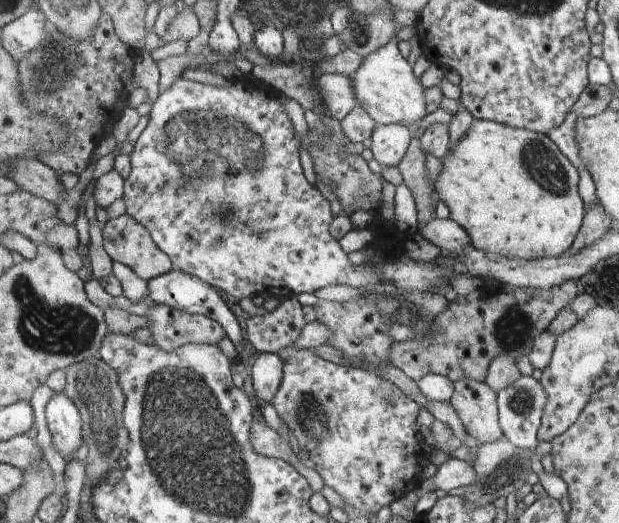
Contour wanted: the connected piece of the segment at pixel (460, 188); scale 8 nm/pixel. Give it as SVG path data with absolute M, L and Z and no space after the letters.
M475 119L475 123L469 127L467 135L463 135L463 141L457 141L457 145L450 145L447 155L443 157L442 163L443 168L438 173L437 181L435 181L434 186L437 198L447 206L447 209L449 209L449 217L468 230L469 235L472 238L472 246L477 250L493 254L499 253L499 255L505 255L505 257L527 260L563 256L564 253L569 251L569 247L573 245L577 234L581 231L587 212L580 192L581 175L577 167L571 163L569 157L561 151L559 145L557 145L549 135L537 133L536 131L528 129L517 129L513 126L503 125L502 123L491 120Z

